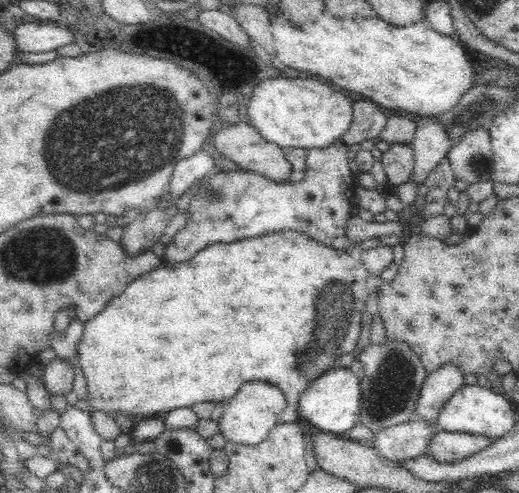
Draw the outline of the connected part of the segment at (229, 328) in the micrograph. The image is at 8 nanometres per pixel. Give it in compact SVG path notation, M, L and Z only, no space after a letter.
M284 229L231 243L207 245L193 259L181 263L168 263L162 260L159 267L145 276L137 277L121 294L111 297L111 301L101 309L93 319L83 322L83 333L76 344L76 356L87 381L87 399L93 410L108 415L132 415L136 420L149 419L168 411L191 407L201 402L225 402L231 399L237 390L248 381L267 381L285 393L287 405L279 415L280 423L301 422L298 413L298 399L310 381L319 377L327 369L339 364L339 357L355 349L361 333L361 312L368 299L366 281L370 277L367 268L358 254L327 246L309 234Z

